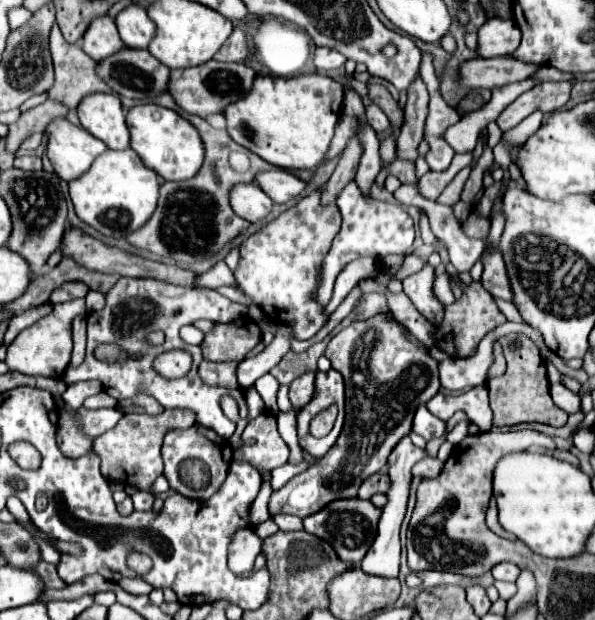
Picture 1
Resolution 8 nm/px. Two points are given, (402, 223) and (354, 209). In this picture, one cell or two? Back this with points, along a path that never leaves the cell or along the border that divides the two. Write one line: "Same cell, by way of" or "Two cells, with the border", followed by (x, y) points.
Same cell, by way of (379, 220)

